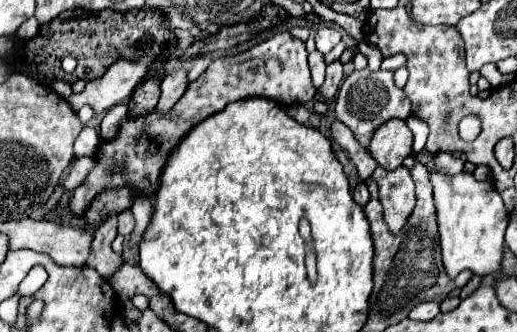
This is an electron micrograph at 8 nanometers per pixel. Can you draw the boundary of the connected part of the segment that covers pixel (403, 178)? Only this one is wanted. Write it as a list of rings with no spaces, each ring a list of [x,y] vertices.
[[[404,166],[395,171],[385,171],[383,167],[377,167],[371,179],[377,183],[379,189],[379,201],[383,205],[385,223],[389,225],[389,231],[397,235],[415,209],[415,187],[411,173]]]

